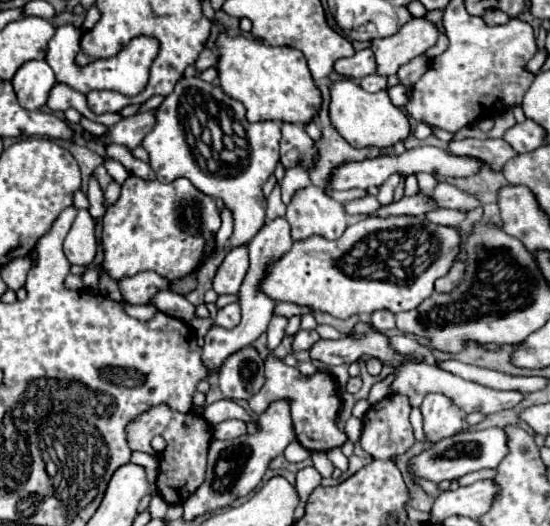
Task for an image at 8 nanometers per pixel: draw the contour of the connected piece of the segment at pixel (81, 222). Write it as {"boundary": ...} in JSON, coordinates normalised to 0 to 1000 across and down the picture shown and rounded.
{"boundary":[[[142,401],[120,454],[116,454],[116,485],[131,504],[160,508],[171,500],[178,481],[175,458],[175,420],[160,401]]]}

